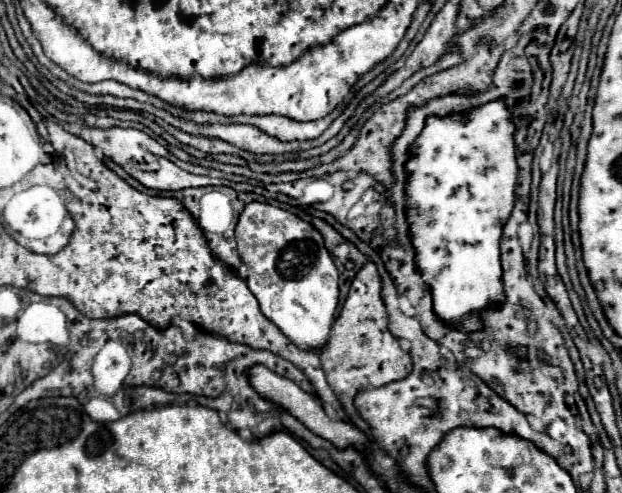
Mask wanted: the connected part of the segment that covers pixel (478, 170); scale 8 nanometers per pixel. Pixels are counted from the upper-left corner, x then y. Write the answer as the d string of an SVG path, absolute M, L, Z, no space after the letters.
M498 99L494 103L482 105L474 111L470 111L466 117L464 115L450 115L450 117L428 117L422 135L416 139L416 153L414 157L406 163L406 171L410 173L408 179L408 221L410 221L410 229L412 229L412 243L416 247L416 265L424 277L424 281L430 285L432 291L432 299L434 299L434 311L440 319L444 319L448 325L458 327L462 331L476 331L482 327L480 323L480 315L478 311L482 307L488 305L496 305L504 301L504 293L502 293L502 267L500 267L500 235L502 235L502 227L506 225L510 211L514 207L514 187L516 187L516 173L518 173L518 165L516 165L516 157L514 157L514 125L510 123L510 111L506 109L504 101Z

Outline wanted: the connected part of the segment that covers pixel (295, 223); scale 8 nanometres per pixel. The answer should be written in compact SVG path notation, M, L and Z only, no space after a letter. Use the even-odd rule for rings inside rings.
M254 201L240 215L236 241L242 263L254 273L246 283L256 295L262 313L298 347L322 351L328 345L338 305L338 269L324 247L322 235L300 217Z

